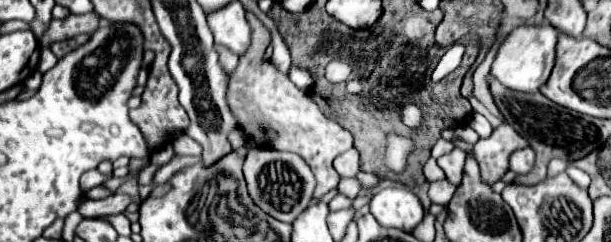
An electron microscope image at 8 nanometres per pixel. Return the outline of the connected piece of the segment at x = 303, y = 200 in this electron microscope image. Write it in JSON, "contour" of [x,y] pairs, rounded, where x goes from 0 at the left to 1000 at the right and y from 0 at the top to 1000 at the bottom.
{"contour":[[[416,616],[403,640],[396,715],[406,764],[406,798],[412,831],[442,897],[478,921],[511,831],[511,789],[517,773],[517,740],[511,731],[511,707],[498,674],[494,649],[484,632],[458,632],[442,616]]]}

